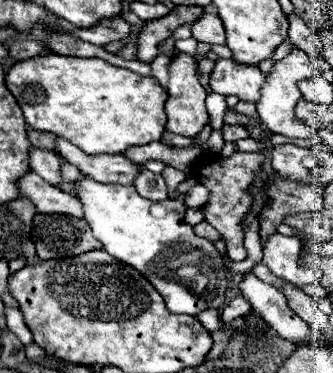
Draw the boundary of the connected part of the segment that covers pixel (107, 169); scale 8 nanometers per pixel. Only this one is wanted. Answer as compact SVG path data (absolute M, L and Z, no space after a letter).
M58 138L56 140L56 150L66 158L66 162L74 164L80 168L82 174L88 174L96 182L108 182L108 184L132 184L136 176L140 174L142 166L126 158L124 154L100 154L100 156L90 156L72 142Z

